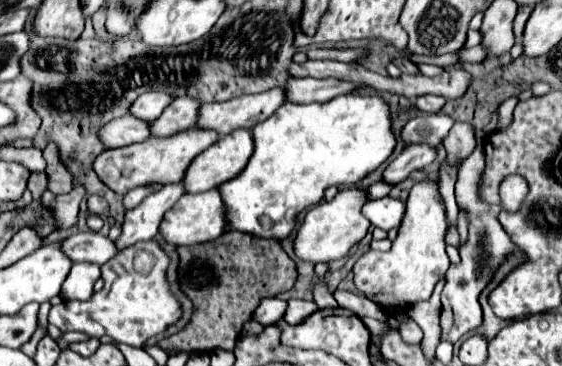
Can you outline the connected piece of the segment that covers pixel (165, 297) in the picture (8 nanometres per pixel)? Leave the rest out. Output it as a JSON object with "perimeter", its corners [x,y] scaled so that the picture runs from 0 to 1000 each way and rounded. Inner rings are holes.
{"perimeter":[[[279,656],[247,661],[215,683],[187,727],[180,727],[180,760],[187,770],[180,798],[169,798],[162,820],[141,825],[109,825],[87,852],[87,885],[98,885],[109,907],[148,907],[158,923],[194,918],[205,934],[230,940],[237,951],[254,951],[265,923],[294,907],[304,885],[322,869],[322,825],[304,798],[297,770],[297,727],[304,705],[283,672]],[[244,683],[265,683],[279,699],[279,716],[265,749],[247,749],[237,738],[237,699]]]}

